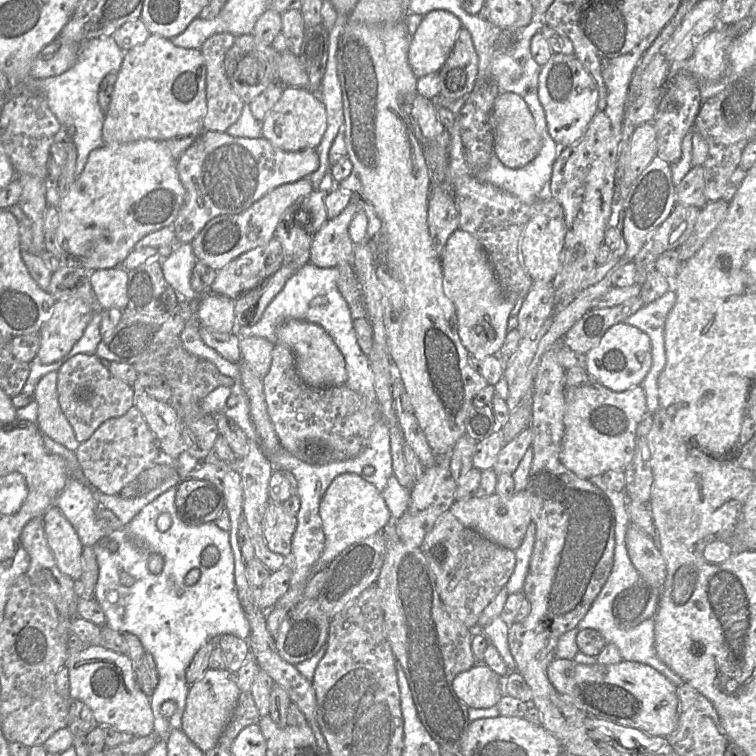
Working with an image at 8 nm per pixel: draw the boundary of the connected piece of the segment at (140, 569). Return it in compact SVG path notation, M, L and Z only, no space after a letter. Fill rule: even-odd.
M69 477L56 499L57 507L73 526L83 546L92 547L105 537L119 544L113 558L106 560L96 557L98 577L100 565L101 570L94 599L105 613L106 625L120 633L137 636L155 660L159 682L149 698L154 716L154 732L160 737L167 737L171 729L182 727L182 716L190 688L186 681L186 671L196 652L204 644L216 641L223 634L232 634L246 641L250 636L250 625L235 584L229 532L219 528L215 522L185 524L177 513L176 492L177 486L171 487L143 507L124 528L111 533L107 533L97 524L95 512L99 503L86 484ZM161 514L168 514L171 518L171 526L165 532L157 528L157 519ZM208 546L215 546L219 551L218 561L210 567L201 562L202 553ZM151 554L158 554L163 558L164 565L160 574L153 574L148 568ZM120 571L135 578L131 586L122 587L120 576L116 575ZM109 590L118 592L117 602L112 603L107 599ZM167 700L176 703L176 710L169 719L161 713L161 705Z

